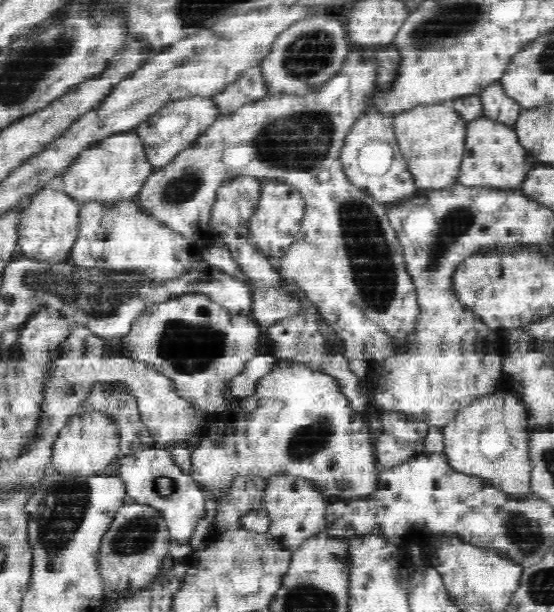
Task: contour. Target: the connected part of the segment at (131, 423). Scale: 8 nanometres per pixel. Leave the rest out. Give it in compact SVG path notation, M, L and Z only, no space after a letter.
M125 383L97 384L84 403L84 409L100 409L114 415L119 426L122 453L134 454L157 445L142 421L137 396Z

